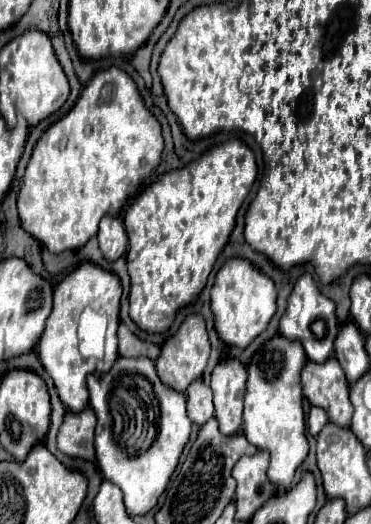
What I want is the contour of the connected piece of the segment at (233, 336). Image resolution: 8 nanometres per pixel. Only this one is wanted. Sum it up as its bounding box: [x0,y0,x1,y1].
[210,258,276,348]

